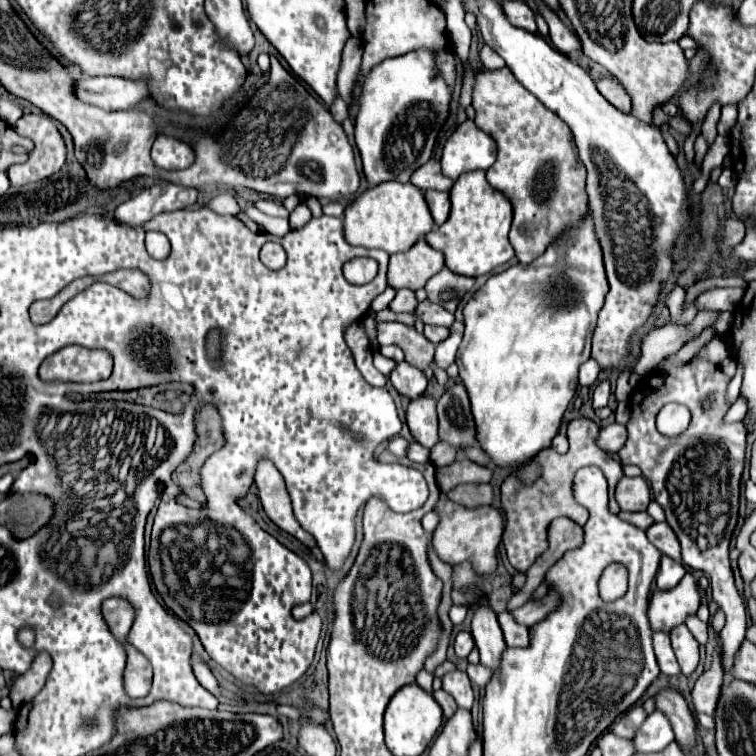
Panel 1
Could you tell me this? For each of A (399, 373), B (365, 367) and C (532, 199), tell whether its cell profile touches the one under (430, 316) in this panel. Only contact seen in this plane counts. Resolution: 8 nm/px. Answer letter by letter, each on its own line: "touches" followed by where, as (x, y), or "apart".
A: apart
B: apart
C: apart

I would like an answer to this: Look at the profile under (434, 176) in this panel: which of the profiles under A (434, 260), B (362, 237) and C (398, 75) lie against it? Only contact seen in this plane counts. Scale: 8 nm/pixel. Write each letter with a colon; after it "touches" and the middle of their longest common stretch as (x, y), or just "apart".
A: apart
B: touches (417, 186)
C: touches (418, 168)

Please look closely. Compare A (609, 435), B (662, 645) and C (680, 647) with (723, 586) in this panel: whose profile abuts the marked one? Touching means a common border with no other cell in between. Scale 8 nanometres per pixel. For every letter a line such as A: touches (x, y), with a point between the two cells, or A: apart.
A: touches (626, 439)
B: apart
C: apart

